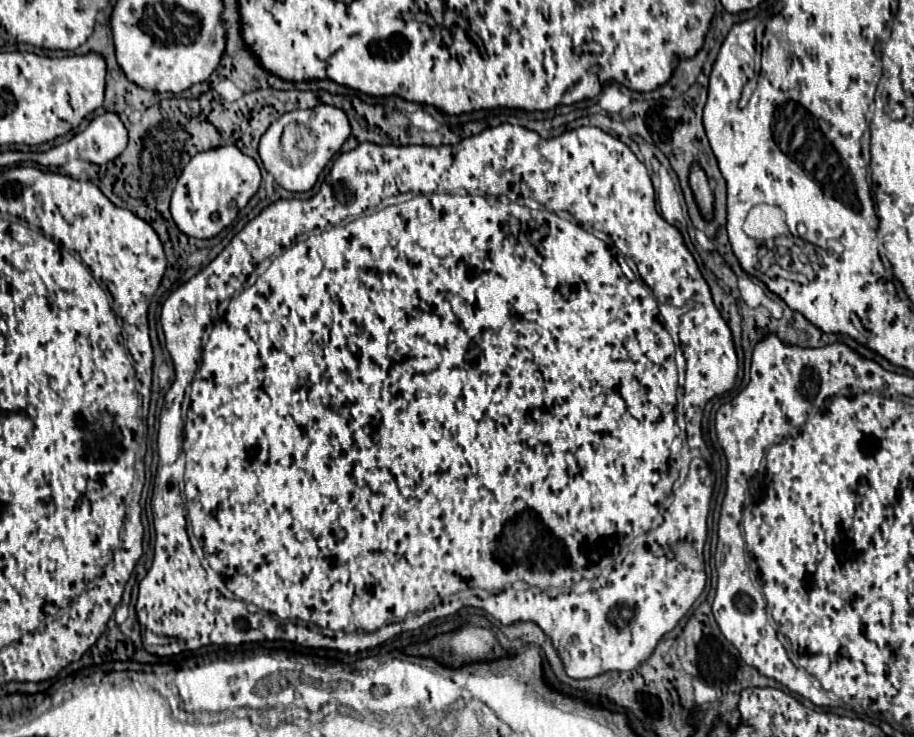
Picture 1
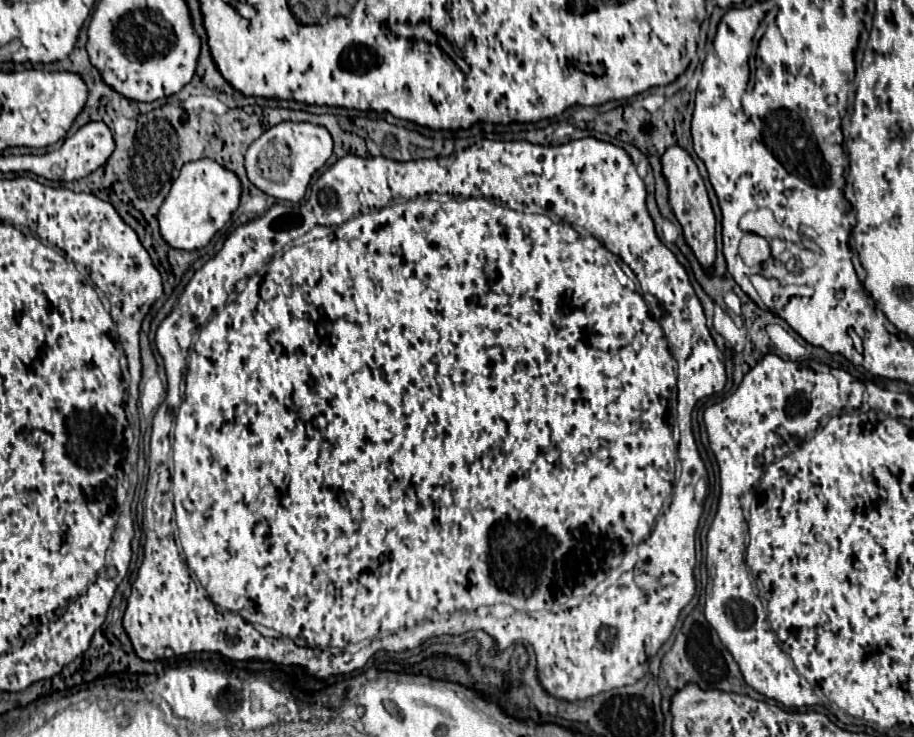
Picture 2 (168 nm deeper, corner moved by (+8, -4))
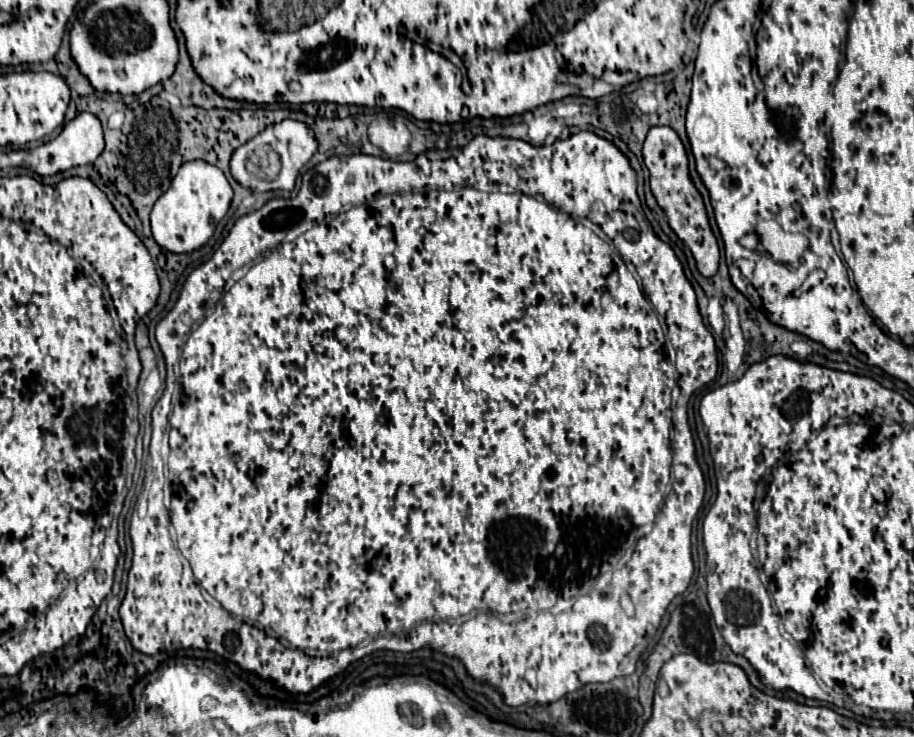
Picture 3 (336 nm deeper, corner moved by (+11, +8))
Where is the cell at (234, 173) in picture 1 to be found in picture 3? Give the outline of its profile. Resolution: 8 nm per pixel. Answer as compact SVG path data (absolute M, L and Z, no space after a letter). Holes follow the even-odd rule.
M206 161L184 163L178 169L170 189L158 197L150 213L152 235L156 243L172 253L190 253L202 247L212 237L216 221L226 215L232 195L234 193L226 175L216 165L210 165Z

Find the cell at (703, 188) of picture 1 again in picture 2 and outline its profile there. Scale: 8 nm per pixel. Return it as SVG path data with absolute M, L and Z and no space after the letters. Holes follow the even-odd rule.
M679 145L669 147L661 155L661 165L663 165L663 177L669 187L669 205L683 229L685 243L691 247L693 255L697 257L697 261L705 269L705 273L711 273L713 263L715 263L715 215L713 215L711 203L707 197L705 183L699 177L697 165L691 159L691 155L685 149L681 149Z

